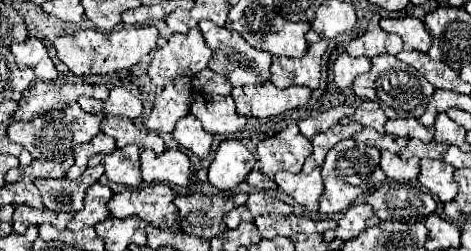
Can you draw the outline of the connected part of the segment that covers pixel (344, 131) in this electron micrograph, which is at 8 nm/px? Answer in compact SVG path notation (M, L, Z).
M349 123L349 125L333 125L331 129L315 135L311 139L313 143L313 153L307 157L305 165L303 165L303 173L311 173L315 167L321 167L323 165L323 159L325 159L325 153L335 145L339 143L341 139L347 139L347 137L353 137L357 131L361 129L359 123Z

